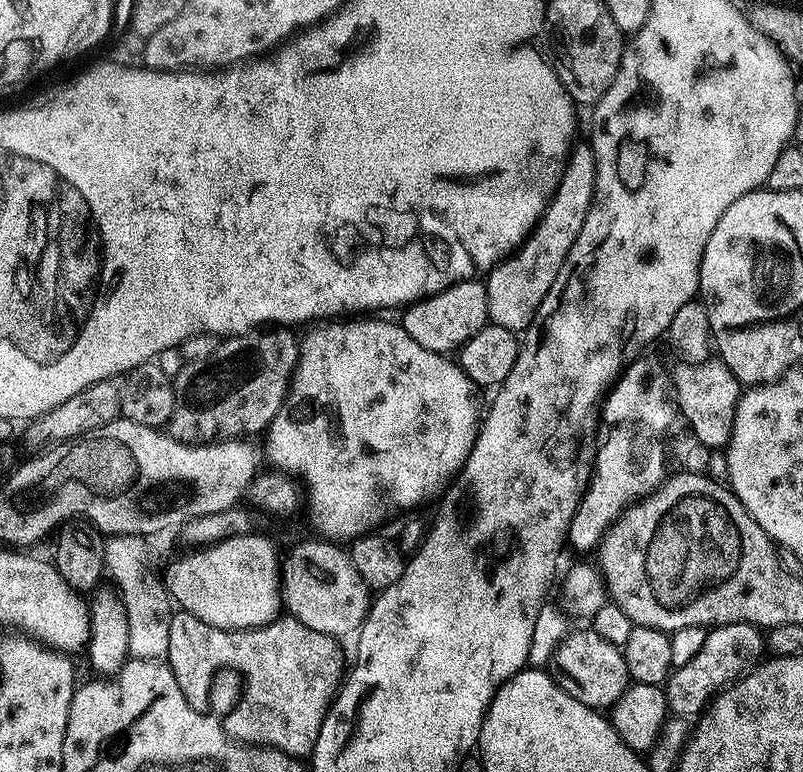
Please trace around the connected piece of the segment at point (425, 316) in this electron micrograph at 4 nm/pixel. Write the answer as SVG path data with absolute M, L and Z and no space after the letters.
M479 279L464 280L461 284L418 300L415 304L405 307L402 315L402 327L418 346L426 346L426 350L434 350L445 354L459 353L464 344L478 334L488 319L488 290Z

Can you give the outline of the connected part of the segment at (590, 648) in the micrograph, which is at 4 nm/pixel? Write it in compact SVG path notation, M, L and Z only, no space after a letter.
M591 627L581 628L584 628L581 632L569 631L553 650L550 675L553 682L566 690L566 694L570 694L570 698L578 698L578 702L597 710L611 709L630 683L624 653L606 642L606 638L598 638L598 634Z

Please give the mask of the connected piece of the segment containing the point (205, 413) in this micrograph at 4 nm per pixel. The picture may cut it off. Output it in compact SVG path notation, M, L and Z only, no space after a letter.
M280 326L275 330L249 330L238 336L230 336L221 339L218 350L214 350L214 354L210 354L210 358L206 358L203 362L194 362L193 364L185 363L184 368L177 376L175 376L175 419L180 419L182 423L188 424L192 419L196 419L200 423L200 433L197 434L195 443L203 446L205 444L214 444L217 442L227 442L230 440L240 440L247 432L263 433L267 429L269 421L272 420L276 411L280 408L280 401L283 400L286 391L286 381L291 377L293 369L296 368L296 359L300 356L300 346L298 336L295 331L289 330L287 327Z

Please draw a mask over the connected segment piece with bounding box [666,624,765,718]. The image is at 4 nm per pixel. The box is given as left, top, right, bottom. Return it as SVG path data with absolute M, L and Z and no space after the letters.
M717 624L706 634L702 648L694 658L686 662L685 665L677 667L669 675L666 681L666 695L668 697L668 711L673 716L687 716L696 718L708 707L710 701L721 690L728 687L737 678L744 675L749 666L757 663L759 652L765 651L761 629L754 624Z

